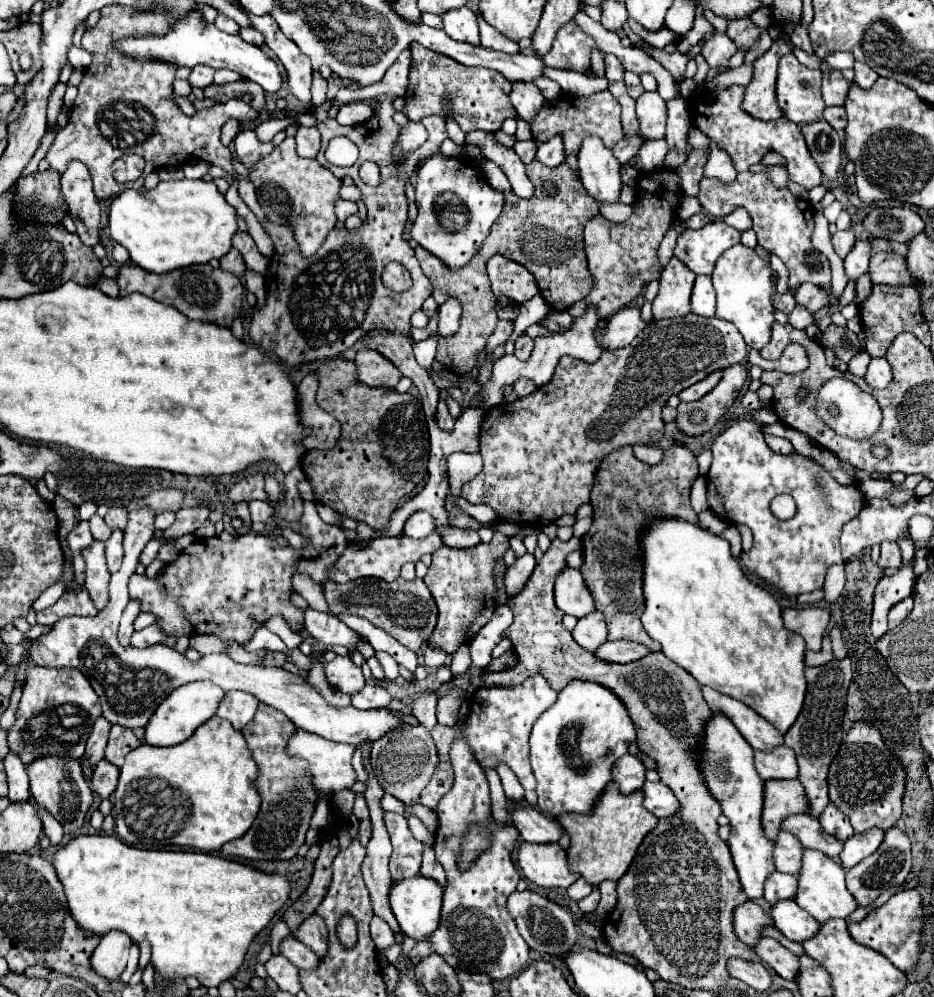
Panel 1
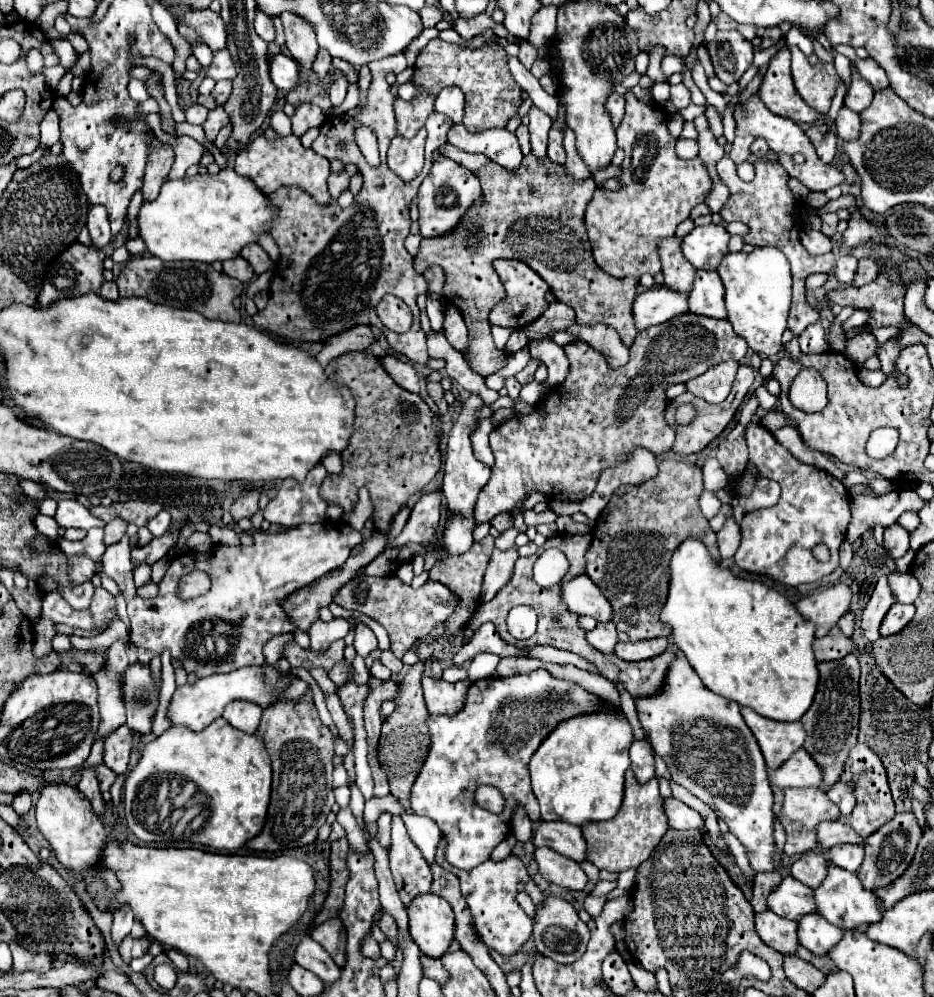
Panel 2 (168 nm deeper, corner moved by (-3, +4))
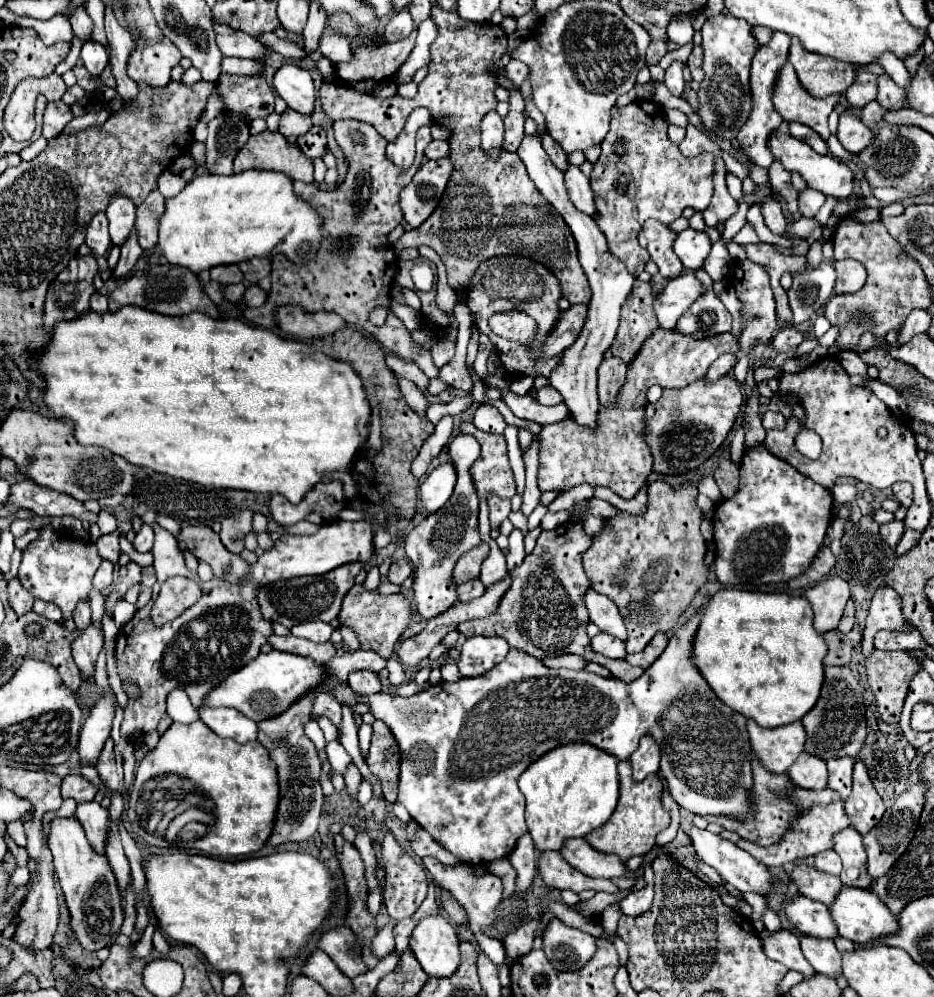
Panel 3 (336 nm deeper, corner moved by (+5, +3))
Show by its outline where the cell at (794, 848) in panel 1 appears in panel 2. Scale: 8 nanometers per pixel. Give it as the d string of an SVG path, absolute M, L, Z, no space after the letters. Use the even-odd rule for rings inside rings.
M806 852L792 862L792 876L802 884L814 888L818 886L818 882L822 882L822 876L826 876L826 866L828 862L822 854Z

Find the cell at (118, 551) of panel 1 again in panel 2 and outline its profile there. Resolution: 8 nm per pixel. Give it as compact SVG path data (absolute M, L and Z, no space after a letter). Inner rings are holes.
M124 536L120 542L112 544L106 548L104 556L102 556L102 570L114 580L114 582L122 582L122 586L126 586L126 600L130 600L136 594L136 586L130 578L130 542Z

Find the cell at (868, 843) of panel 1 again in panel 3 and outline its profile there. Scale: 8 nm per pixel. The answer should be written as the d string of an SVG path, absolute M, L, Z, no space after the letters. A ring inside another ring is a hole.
M822 851L822 853L814 855L814 867L828 875L840 875L842 861L838 859L836 851Z

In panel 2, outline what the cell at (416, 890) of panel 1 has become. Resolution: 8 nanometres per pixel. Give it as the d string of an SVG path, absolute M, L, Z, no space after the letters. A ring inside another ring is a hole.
M418 894L408 906L410 936L422 954L440 958L454 938L454 912L450 904L434 894Z

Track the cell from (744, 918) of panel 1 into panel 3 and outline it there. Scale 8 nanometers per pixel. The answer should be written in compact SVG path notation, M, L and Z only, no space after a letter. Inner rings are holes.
M782 929L782 931L778 931L778 935L770 935L770 937L766 935L766 931L762 931L760 937L764 941L764 951L772 961L778 961L778 963L786 965L788 969L802 973L804 979L812 979L816 975L812 965L802 955L800 939L792 931Z

